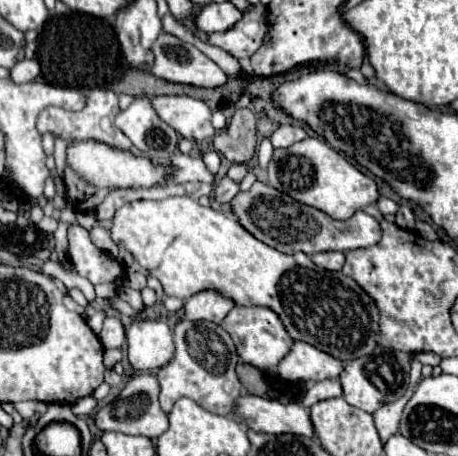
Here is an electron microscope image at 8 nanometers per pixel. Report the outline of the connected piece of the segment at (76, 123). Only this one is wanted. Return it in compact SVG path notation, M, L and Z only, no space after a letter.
M104 87L89 88L86 91L86 107L82 111L66 111L66 109L60 109L60 107L46 107L40 115L38 115L38 131L44 135L44 133L52 133L54 137L60 137L64 139L68 145L74 143L74 141L100 141L100 143L106 143L110 147L116 147L116 149L122 149L122 151L130 151L132 155L144 155L142 151L138 151L130 139L114 125L114 119L118 115L119 100L116 97L114 91L110 89L104 89Z

